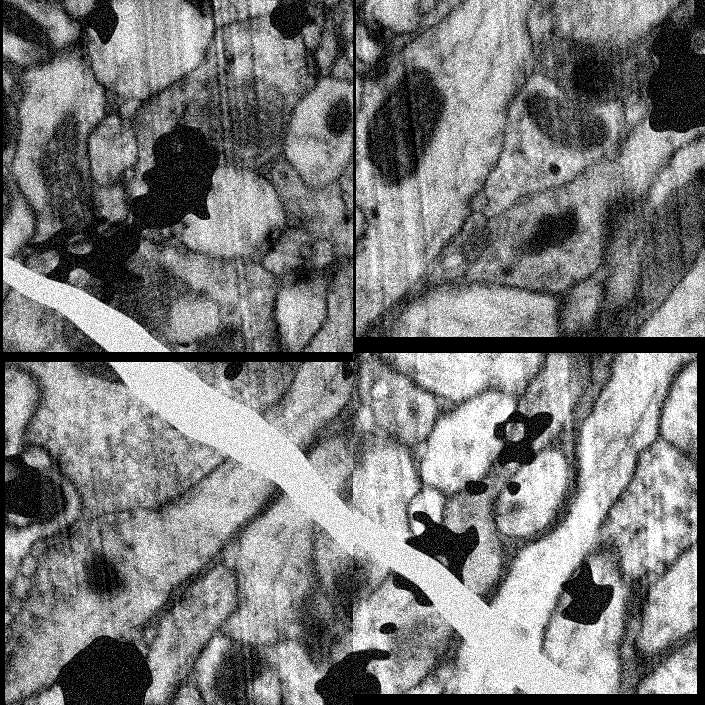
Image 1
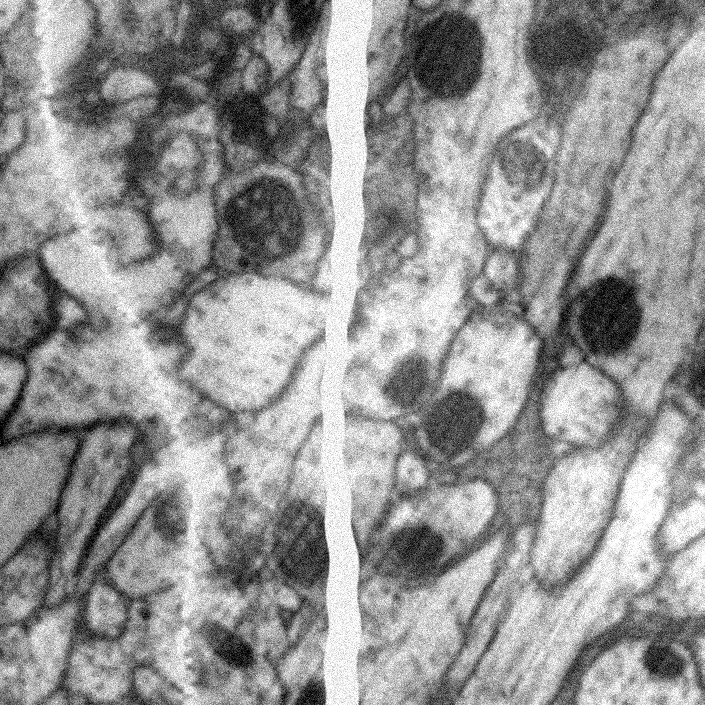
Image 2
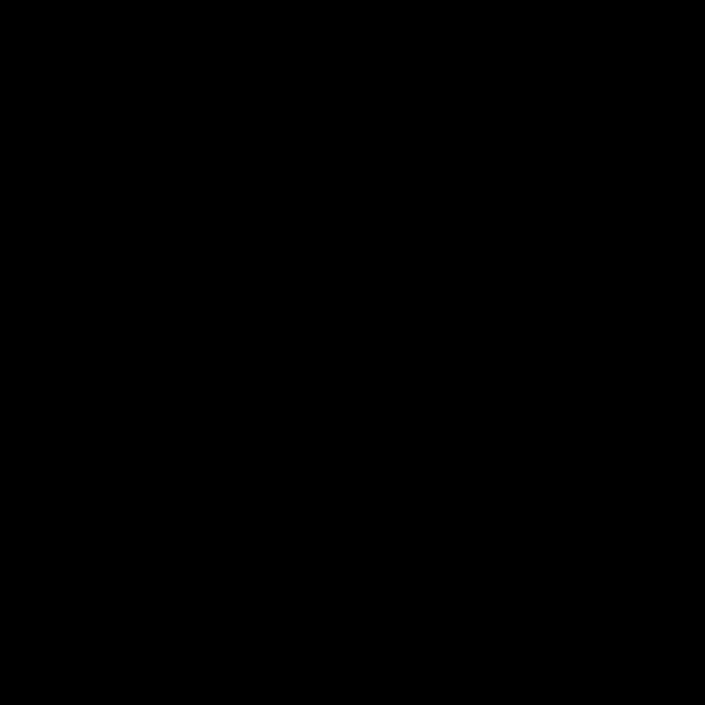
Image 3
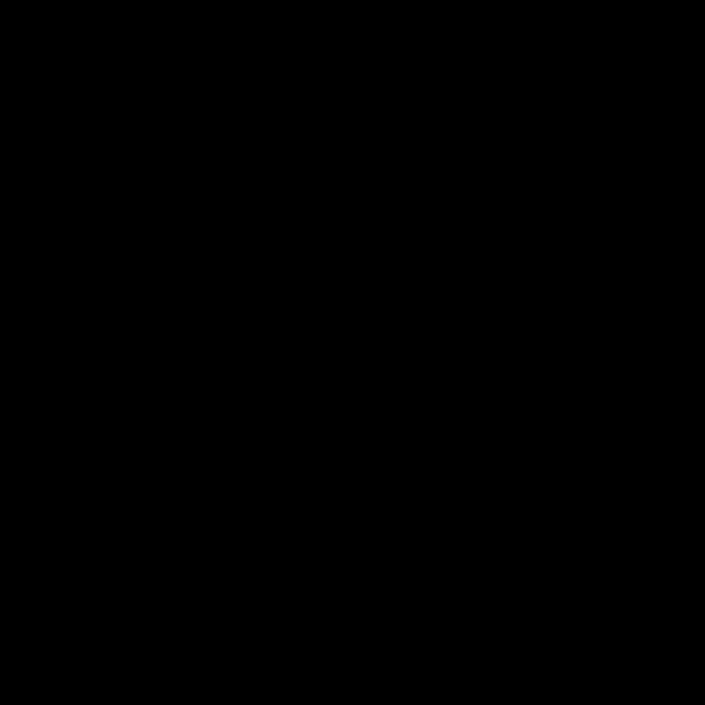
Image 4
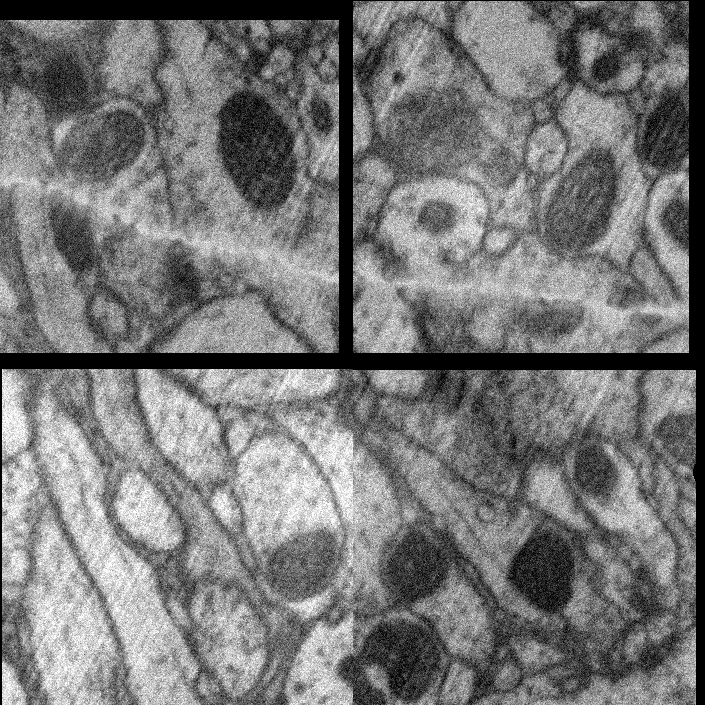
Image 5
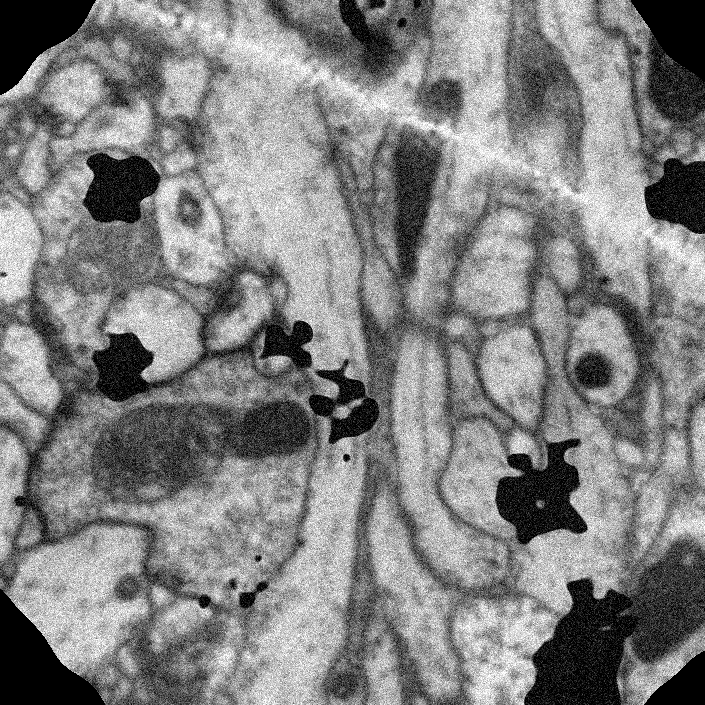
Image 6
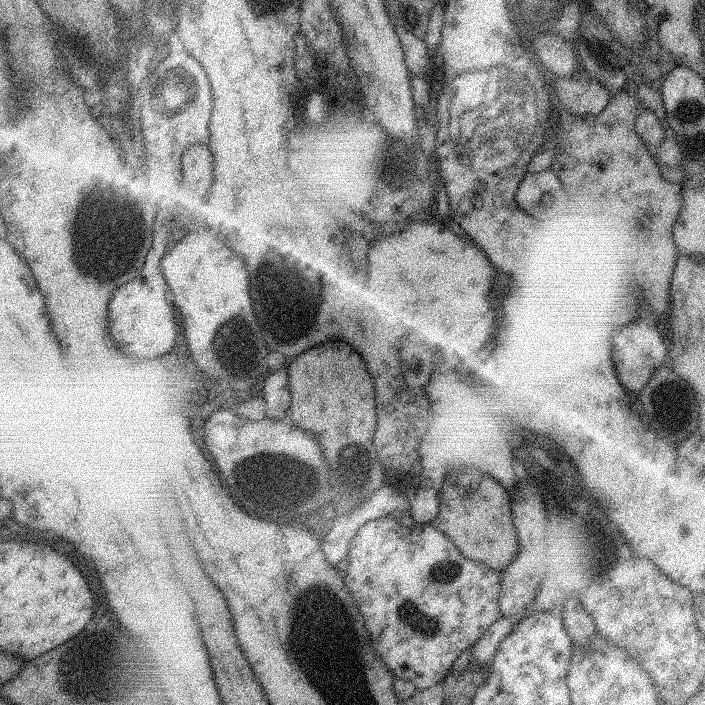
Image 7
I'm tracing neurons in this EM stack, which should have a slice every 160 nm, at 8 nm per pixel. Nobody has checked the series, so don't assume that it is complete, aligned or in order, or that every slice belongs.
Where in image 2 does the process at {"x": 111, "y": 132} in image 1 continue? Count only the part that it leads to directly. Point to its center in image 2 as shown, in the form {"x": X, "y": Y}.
{"x": 7, "y": 128}

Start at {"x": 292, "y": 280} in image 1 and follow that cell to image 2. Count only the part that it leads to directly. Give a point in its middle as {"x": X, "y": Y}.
{"x": 75, "y": 378}

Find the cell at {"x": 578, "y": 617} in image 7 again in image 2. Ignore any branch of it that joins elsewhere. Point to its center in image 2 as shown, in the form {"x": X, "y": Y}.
{"x": 103, "y": 462}

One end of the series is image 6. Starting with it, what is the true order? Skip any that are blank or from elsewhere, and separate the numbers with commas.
6, 1, 5, 2, 7

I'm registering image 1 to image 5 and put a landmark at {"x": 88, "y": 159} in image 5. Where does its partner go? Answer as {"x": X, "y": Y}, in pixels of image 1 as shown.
{"x": 579, "y": 133}

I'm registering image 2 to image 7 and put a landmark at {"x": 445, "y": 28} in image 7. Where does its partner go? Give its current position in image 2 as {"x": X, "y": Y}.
{"x": 235, "y": 83}

